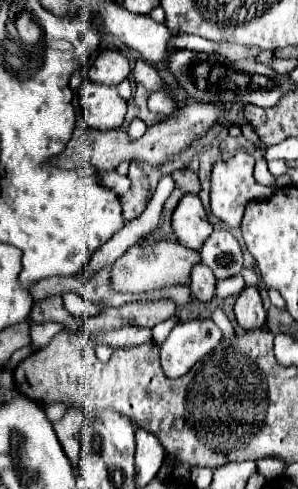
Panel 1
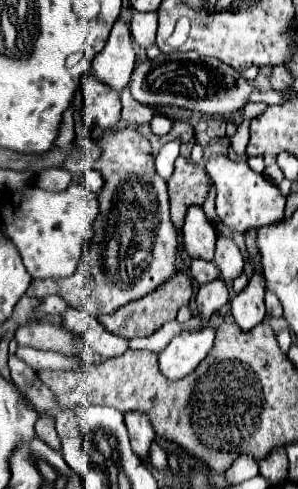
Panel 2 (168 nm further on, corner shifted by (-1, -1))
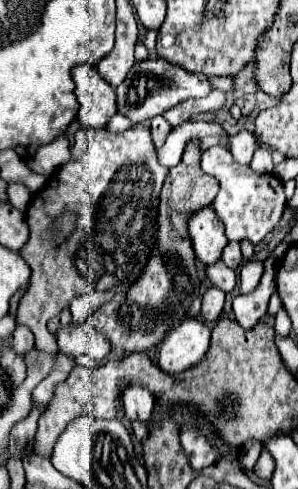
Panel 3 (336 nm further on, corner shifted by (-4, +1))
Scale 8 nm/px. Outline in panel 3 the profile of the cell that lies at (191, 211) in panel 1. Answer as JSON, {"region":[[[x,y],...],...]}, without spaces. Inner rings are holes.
{"region":[[[203,207],[201,211],[191,215],[189,237],[191,237],[191,243],[193,243],[195,255],[203,265],[215,263],[221,257],[223,247],[229,241],[225,237],[223,221],[217,217],[213,207]]]}

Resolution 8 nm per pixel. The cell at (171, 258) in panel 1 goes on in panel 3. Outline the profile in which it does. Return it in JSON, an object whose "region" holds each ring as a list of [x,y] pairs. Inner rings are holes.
{"region":[[[219,259],[217,263],[213,263],[213,265],[207,265],[205,271],[207,271],[207,279],[209,279],[215,287],[219,287],[219,289],[223,289],[223,291],[231,291],[231,289],[235,287],[235,279],[237,279],[235,271],[229,269],[221,259]]]}

